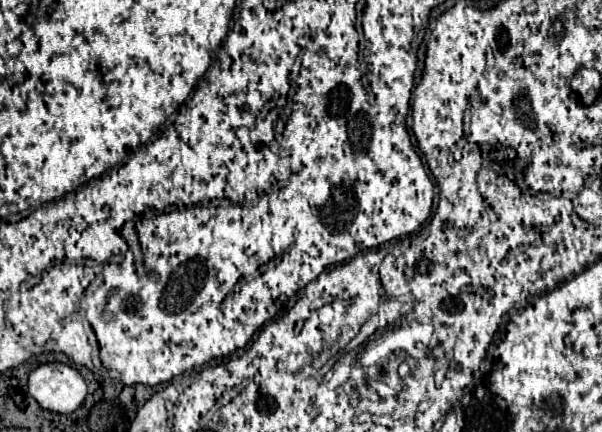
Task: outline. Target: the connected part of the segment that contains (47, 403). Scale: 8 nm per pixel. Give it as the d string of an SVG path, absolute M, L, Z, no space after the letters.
M44 363L28 375L28 393L42 409L74 413L84 403L86 381L66 363Z

